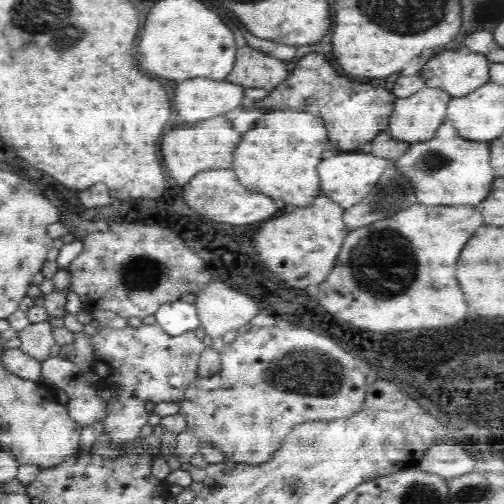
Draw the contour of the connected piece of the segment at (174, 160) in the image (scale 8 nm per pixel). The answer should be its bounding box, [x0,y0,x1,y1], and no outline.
[160,116,242,184]

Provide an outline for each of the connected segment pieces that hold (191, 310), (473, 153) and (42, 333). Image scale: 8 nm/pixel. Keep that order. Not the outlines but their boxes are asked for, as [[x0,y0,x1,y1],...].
[[155,298,200,335],[391,118,496,206],[18,319,57,361]]

